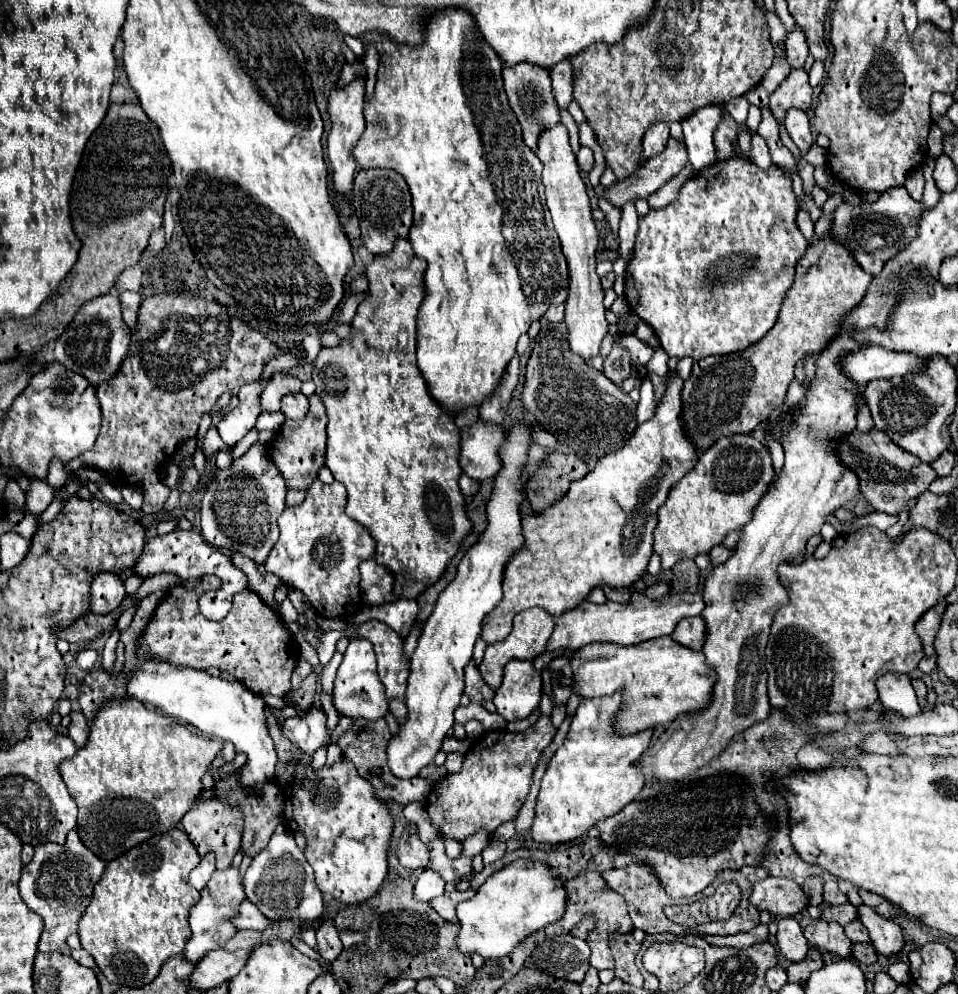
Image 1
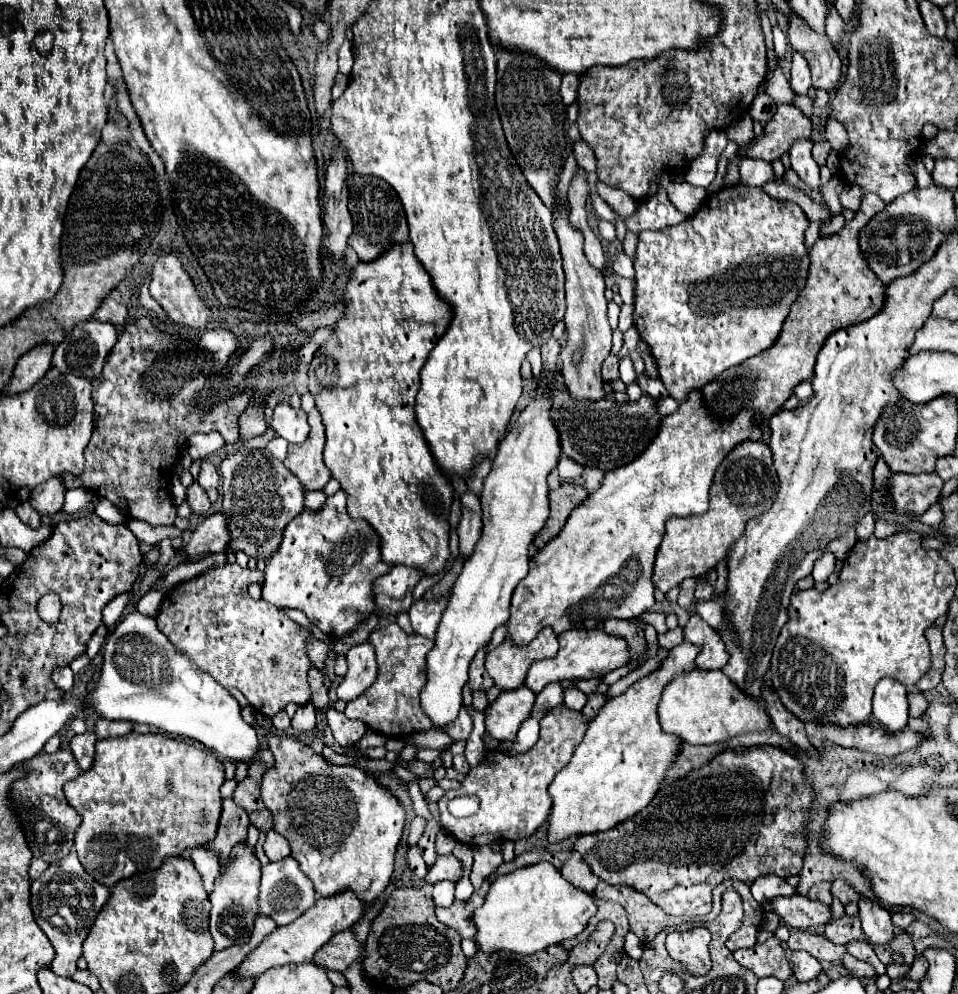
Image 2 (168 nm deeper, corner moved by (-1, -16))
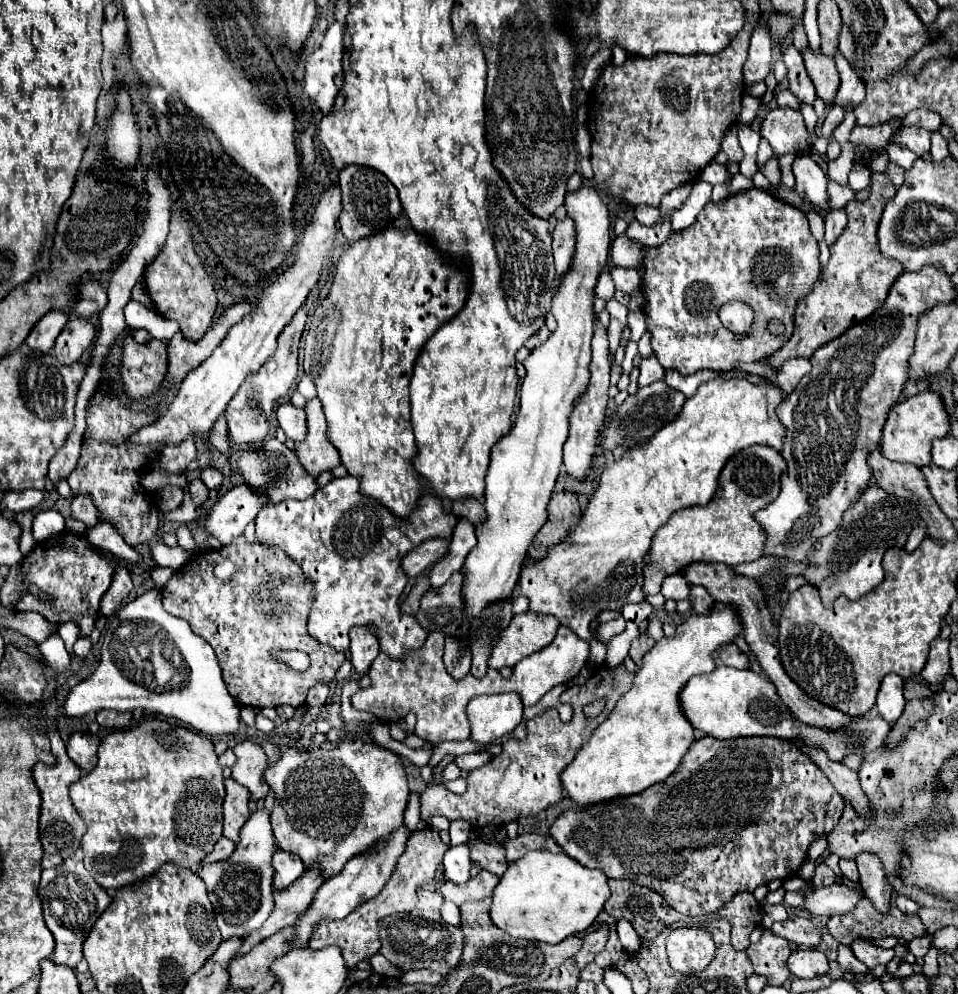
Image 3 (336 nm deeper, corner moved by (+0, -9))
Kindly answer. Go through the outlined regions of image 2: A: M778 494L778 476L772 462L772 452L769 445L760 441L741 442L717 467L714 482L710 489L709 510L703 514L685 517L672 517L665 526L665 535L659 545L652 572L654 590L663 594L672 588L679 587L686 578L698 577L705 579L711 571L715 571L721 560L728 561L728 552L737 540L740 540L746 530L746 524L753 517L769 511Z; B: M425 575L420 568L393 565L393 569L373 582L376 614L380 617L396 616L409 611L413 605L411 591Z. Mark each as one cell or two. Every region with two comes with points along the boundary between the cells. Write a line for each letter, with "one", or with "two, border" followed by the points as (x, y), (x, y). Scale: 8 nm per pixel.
A: one
B: one

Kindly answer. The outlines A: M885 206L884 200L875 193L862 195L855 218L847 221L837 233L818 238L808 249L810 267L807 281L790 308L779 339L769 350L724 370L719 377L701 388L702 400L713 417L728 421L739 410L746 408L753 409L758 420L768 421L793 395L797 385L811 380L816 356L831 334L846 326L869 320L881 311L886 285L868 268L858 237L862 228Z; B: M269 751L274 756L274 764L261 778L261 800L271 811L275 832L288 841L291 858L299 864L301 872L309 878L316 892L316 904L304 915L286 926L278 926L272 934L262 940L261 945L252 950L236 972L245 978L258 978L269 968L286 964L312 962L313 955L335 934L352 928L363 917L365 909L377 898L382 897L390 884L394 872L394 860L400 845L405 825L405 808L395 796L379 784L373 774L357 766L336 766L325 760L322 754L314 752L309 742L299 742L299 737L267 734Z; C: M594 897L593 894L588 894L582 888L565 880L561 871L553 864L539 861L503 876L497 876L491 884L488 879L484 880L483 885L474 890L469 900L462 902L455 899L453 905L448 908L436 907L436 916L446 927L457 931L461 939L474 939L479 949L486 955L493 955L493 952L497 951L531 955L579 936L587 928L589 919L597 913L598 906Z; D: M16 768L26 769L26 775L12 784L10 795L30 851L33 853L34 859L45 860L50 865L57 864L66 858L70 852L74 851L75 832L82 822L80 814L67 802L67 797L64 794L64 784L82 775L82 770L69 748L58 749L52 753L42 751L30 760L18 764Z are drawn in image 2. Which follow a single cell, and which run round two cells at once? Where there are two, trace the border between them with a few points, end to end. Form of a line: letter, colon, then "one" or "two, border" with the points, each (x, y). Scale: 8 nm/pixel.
A: one
B: two, border (317, 897), (322, 896), (326, 898), (349, 889), (364, 902), (369, 903)
C: two, border (490, 884), (483, 903), (472, 914), (472, 922), (475, 927), (474, 938)
D: one

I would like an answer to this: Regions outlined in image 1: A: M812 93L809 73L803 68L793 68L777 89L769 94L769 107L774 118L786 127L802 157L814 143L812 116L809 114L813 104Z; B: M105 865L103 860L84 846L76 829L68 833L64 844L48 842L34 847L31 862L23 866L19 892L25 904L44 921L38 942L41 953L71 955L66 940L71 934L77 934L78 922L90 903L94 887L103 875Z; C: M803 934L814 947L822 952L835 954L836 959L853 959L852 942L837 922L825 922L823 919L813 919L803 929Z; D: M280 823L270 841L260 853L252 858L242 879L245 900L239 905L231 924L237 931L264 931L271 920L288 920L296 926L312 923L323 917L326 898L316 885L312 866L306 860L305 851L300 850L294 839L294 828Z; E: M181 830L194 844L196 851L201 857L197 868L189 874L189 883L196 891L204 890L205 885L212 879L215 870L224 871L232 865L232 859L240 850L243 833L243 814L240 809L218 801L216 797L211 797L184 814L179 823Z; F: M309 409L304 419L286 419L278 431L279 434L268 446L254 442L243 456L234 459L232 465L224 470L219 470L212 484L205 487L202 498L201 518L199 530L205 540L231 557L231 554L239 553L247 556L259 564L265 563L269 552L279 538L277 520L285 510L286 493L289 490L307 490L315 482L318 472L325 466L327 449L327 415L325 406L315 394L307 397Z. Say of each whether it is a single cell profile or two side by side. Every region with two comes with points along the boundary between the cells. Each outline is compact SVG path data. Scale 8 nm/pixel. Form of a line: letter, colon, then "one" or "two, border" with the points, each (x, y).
A: two, border (808, 112), (798, 107), (790, 107), (785, 112), (782, 123)
B: one
C: one
D: two, border (245, 899), (249, 899), (268, 919)
E: two, border (201, 857), (211, 852), (214, 856), (214, 866), (216, 869)
F: two, border (267, 446), (266, 457), (279, 472), (287, 490)

